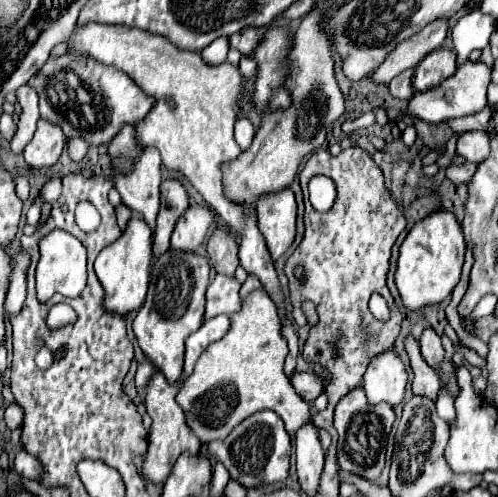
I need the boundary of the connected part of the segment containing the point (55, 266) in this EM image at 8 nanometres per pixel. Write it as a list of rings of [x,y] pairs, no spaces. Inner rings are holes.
[[[52,230],[40,240],[40,260],[36,266],[37,298],[44,303],[54,294],[62,294],[64,298],[76,298],[86,286],[86,248],[78,238],[68,234],[66,230]]]

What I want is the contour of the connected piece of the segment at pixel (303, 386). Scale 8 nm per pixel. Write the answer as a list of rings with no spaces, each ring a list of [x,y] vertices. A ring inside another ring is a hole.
[[[294,372],[290,380],[292,380],[292,386],[296,388],[296,392],[306,402],[312,402],[324,390],[324,382],[314,372]]]

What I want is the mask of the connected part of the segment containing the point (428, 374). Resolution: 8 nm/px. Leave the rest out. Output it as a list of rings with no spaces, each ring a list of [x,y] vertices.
[[[408,336],[406,338],[406,350],[408,350],[408,356],[410,356],[410,364],[412,364],[412,370],[414,370],[414,380],[412,380],[412,390],[414,394],[422,394],[422,396],[428,396],[436,402],[436,396],[438,396],[438,390],[440,390],[440,378],[436,374],[434,368],[430,368],[422,354],[420,354],[420,346],[418,342],[414,340],[414,336]]]

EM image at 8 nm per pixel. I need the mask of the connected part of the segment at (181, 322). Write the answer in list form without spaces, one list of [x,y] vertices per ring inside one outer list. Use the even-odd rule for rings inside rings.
[[[168,250],[152,262],[148,296],[134,318],[134,334],[144,356],[166,376],[168,382],[178,384],[184,366],[184,340],[196,332],[204,320],[204,294],[208,288],[210,264],[204,256],[194,252]]]

